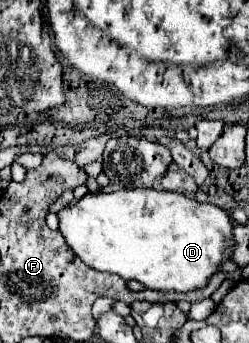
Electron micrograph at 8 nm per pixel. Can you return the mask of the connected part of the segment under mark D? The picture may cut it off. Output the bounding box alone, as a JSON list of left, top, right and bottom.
[59,189,231,291]

